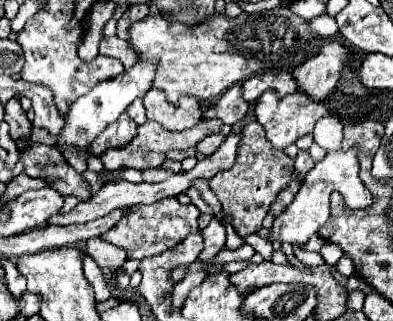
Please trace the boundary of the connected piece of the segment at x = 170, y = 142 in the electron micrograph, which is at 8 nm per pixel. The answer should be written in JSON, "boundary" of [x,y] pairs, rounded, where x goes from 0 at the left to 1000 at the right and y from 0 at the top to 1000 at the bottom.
{"boundary":[[[511,371],[496,396],[486,396],[476,408],[440,414],[440,408],[415,408],[415,396],[405,396],[405,383],[394,383],[394,377],[369,377],[364,389],[354,389],[349,421],[338,427],[333,445],[323,445],[318,458],[272,464],[272,470],[262,470],[262,483],[252,483],[252,495],[262,502],[267,526],[303,526],[303,520],[374,526],[374,520],[405,520],[430,470],[496,458],[496,445],[506,445],[506,433],[517,433],[517,427],[527,427],[537,414],[552,414],[562,402],[562,389],[567,389],[562,371]]]}

